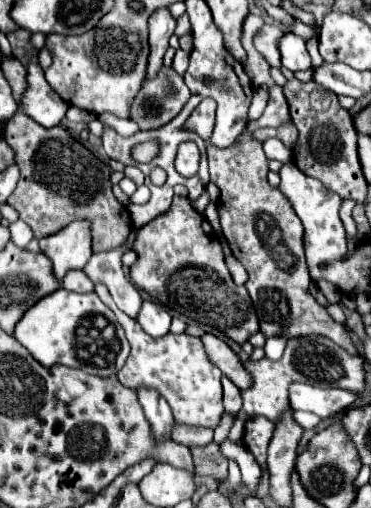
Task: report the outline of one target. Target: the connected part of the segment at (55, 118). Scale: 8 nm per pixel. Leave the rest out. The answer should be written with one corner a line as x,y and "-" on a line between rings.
37,60
27,64
27,90
19,100
19,112
33,118
43,128
59,126
69,104
49,86

